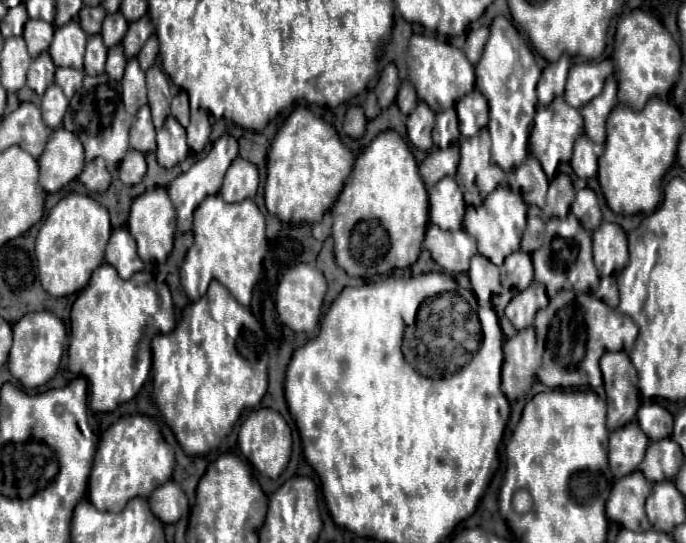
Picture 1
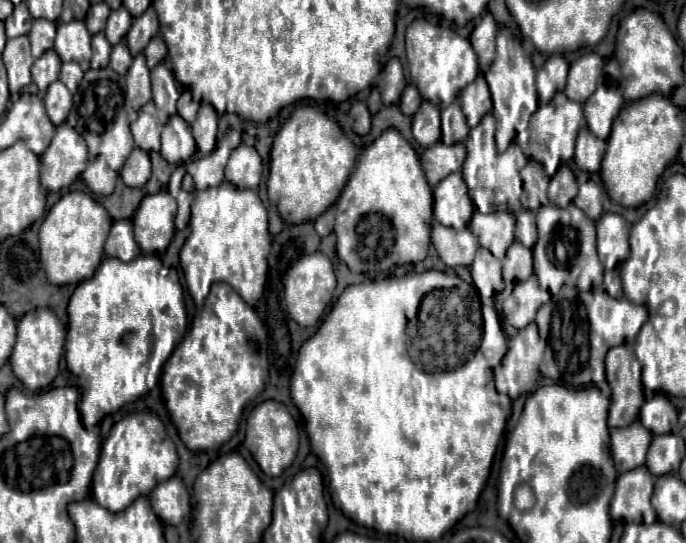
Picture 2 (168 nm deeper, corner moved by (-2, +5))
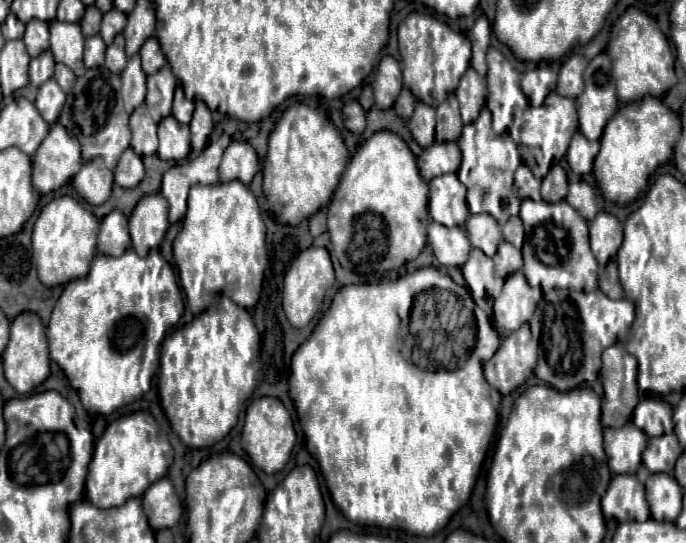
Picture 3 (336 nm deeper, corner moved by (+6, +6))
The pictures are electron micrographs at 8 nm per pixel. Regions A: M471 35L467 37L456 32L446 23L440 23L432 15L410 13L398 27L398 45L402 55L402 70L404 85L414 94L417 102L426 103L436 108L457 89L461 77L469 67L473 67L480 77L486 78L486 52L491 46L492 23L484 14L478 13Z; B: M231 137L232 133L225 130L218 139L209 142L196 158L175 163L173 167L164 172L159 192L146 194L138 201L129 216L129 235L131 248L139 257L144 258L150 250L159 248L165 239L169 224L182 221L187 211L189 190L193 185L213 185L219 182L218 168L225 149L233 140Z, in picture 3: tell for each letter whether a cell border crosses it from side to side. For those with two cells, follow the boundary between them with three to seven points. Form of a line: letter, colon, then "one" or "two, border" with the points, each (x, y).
A: two, border (470, 37), (469, 64), (471, 66)
B: two, border (159, 191), (168, 205), (167, 219), (169, 223)

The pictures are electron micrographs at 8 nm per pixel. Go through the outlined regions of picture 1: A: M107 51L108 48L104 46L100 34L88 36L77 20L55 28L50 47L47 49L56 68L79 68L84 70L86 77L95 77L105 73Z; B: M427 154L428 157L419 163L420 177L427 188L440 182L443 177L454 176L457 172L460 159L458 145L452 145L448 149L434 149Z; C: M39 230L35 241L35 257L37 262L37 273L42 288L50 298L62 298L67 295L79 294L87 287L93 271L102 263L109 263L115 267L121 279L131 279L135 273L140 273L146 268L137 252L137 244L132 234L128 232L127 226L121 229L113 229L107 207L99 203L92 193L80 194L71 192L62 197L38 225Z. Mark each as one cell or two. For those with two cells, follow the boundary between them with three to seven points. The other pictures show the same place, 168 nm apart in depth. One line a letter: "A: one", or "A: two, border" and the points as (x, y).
A: two, border (88, 36), (82, 62), (83, 69)
B: one
C: two, border (113, 229), (104, 249), (105, 261)

